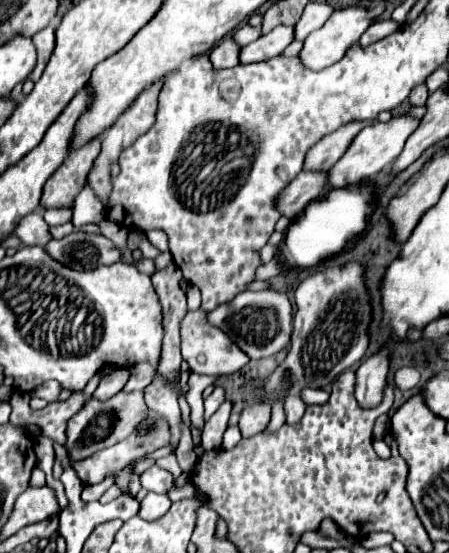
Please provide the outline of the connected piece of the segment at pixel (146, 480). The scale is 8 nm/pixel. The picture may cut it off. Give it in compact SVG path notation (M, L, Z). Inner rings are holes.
M152 466L152 468L148 468L146 472L140 474L140 484L148 492L166 494L174 486L174 478L172 478L172 474L168 470L162 470L158 466Z

